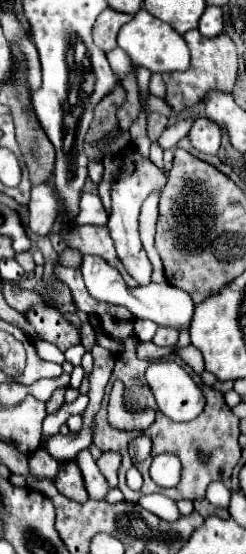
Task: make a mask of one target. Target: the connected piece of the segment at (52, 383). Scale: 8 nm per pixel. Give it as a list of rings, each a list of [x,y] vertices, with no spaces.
[[[62,374],[62,376],[58,376],[58,378],[44,378],[44,380],[34,382],[34,384],[28,388],[28,392],[30,392],[36,400],[46,402],[46,400],[52,396],[54,390],[58,390],[58,388],[66,388],[69,382],[70,376],[68,376],[68,374]]]

